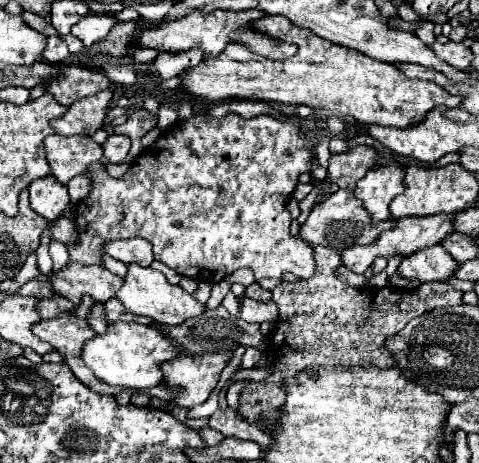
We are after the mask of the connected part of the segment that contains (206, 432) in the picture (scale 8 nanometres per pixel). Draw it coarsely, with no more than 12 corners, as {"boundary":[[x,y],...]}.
{"boundary":[[211,426],[199,428],[199,436],[207,446],[219,444],[223,434]]}

